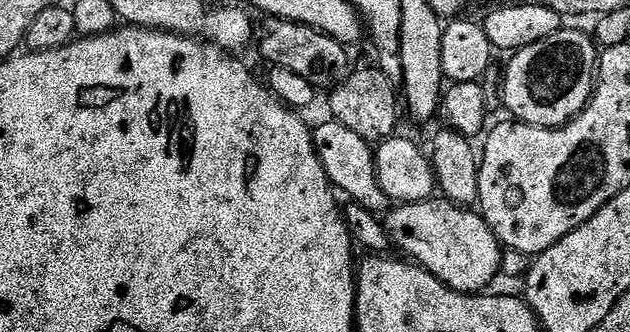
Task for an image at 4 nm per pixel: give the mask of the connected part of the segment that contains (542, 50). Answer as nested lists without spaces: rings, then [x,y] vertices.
[[[564,26],[557,34],[541,38],[529,46],[518,49],[502,73],[503,104],[512,112],[516,121],[539,124],[543,128],[557,128],[582,112],[595,93],[599,70],[600,49],[589,31]]]

